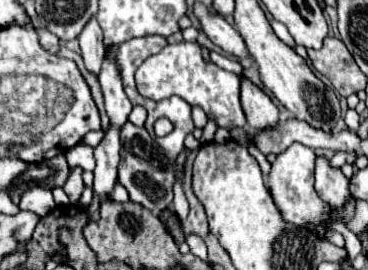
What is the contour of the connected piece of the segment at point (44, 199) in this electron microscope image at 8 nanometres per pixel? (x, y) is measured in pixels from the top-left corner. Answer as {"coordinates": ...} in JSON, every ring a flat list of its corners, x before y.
{"coordinates":[[32,186,32,188,26,188,20,196,20,210,32,210,40,216,46,216,52,208,54,208,54,200,52,200,50,188]]}

